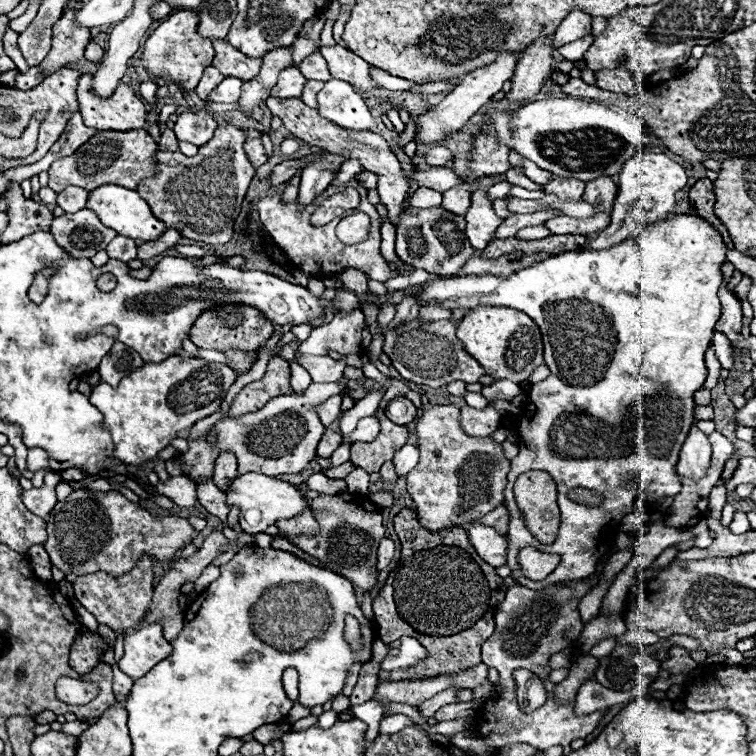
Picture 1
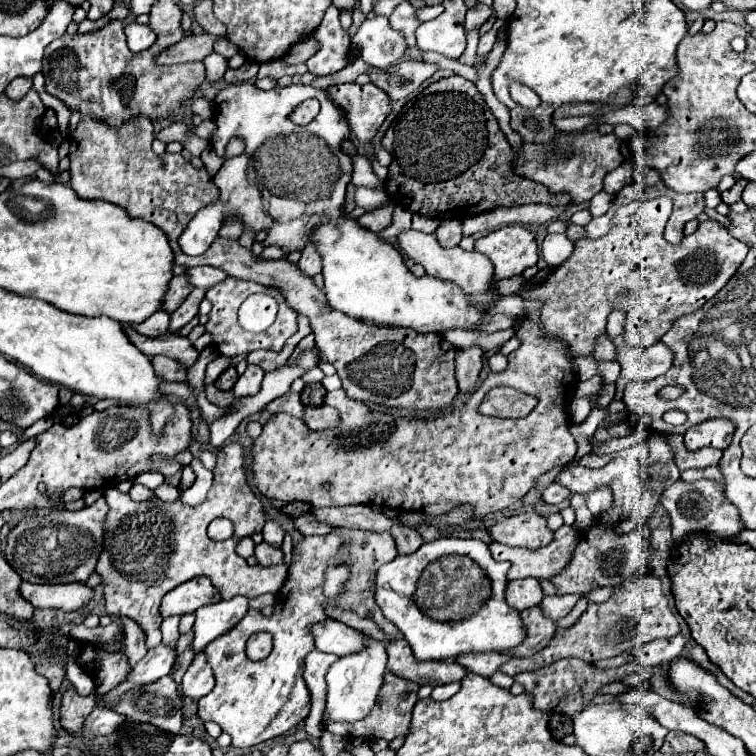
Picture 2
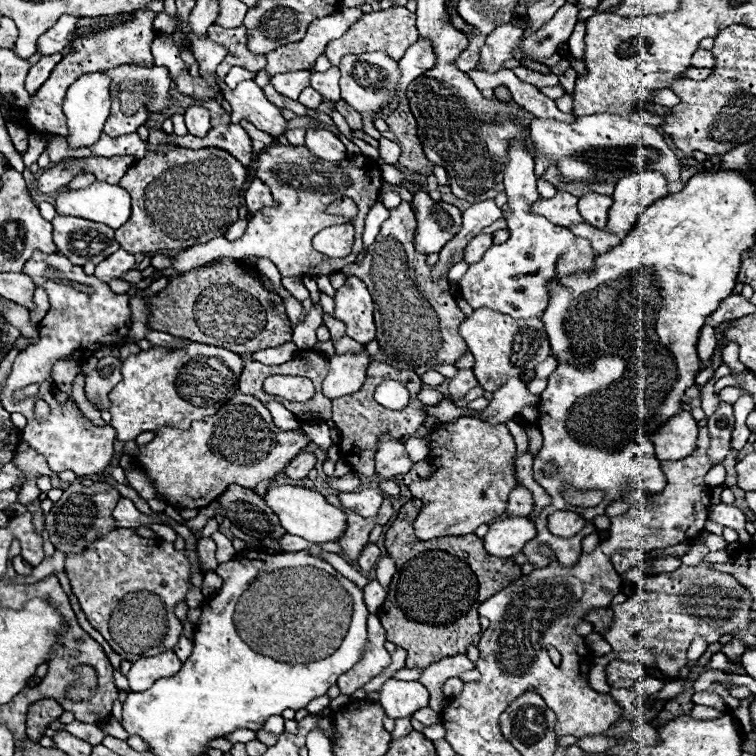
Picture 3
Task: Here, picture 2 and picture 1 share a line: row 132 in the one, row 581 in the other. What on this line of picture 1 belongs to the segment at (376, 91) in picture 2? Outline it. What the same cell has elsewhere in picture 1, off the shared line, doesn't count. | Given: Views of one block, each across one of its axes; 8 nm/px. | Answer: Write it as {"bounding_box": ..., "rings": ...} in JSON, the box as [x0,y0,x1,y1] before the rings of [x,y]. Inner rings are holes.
{"bounding_box":[298,494,384,590],"rings":[[[336,494],[334,496],[318,496],[312,500],[312,510],[316,520],[320,522],[320,536],[316,538],[298,538],[298,548],[306,554],[318,558],[332,572],[348,578],[352,584],[362,590],[372,590],[376,584],[376,550],[378,542],[384,538],[382,514],[378,514],[376,506],[366,500],[366,496],[354,494]]]}

